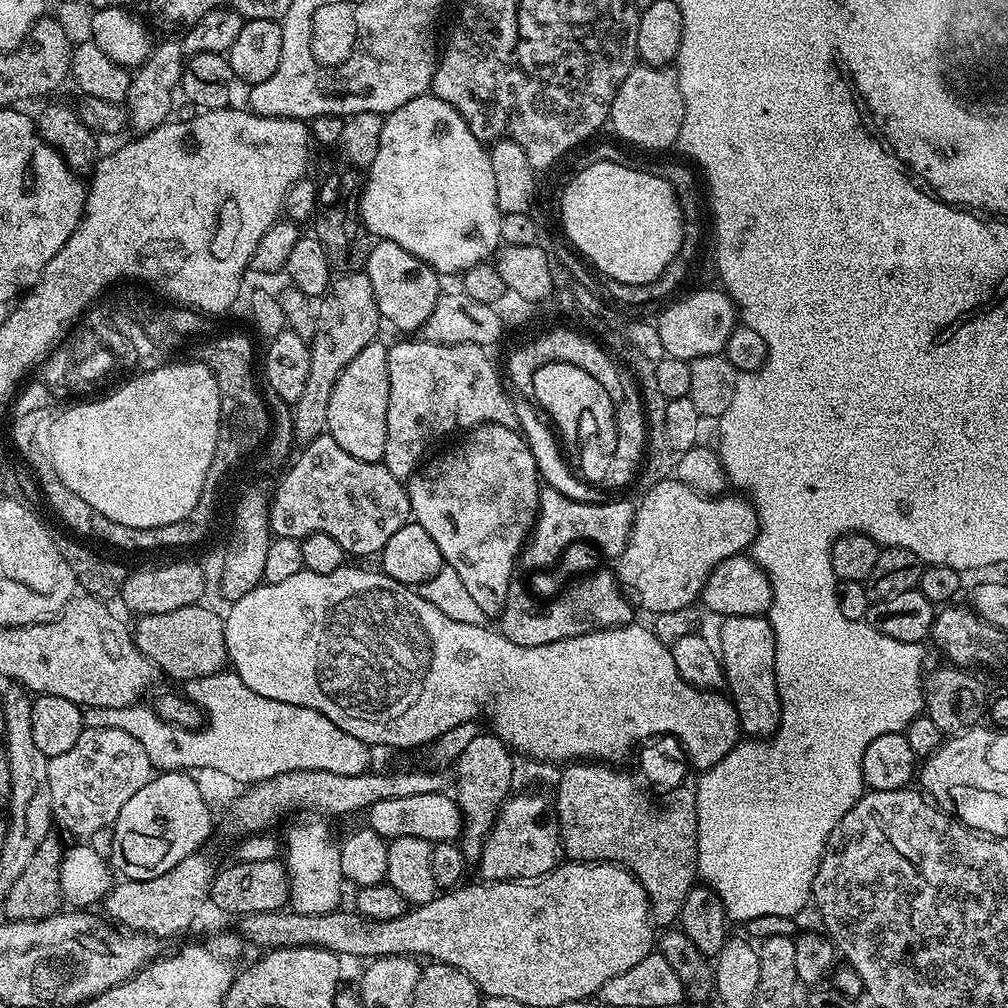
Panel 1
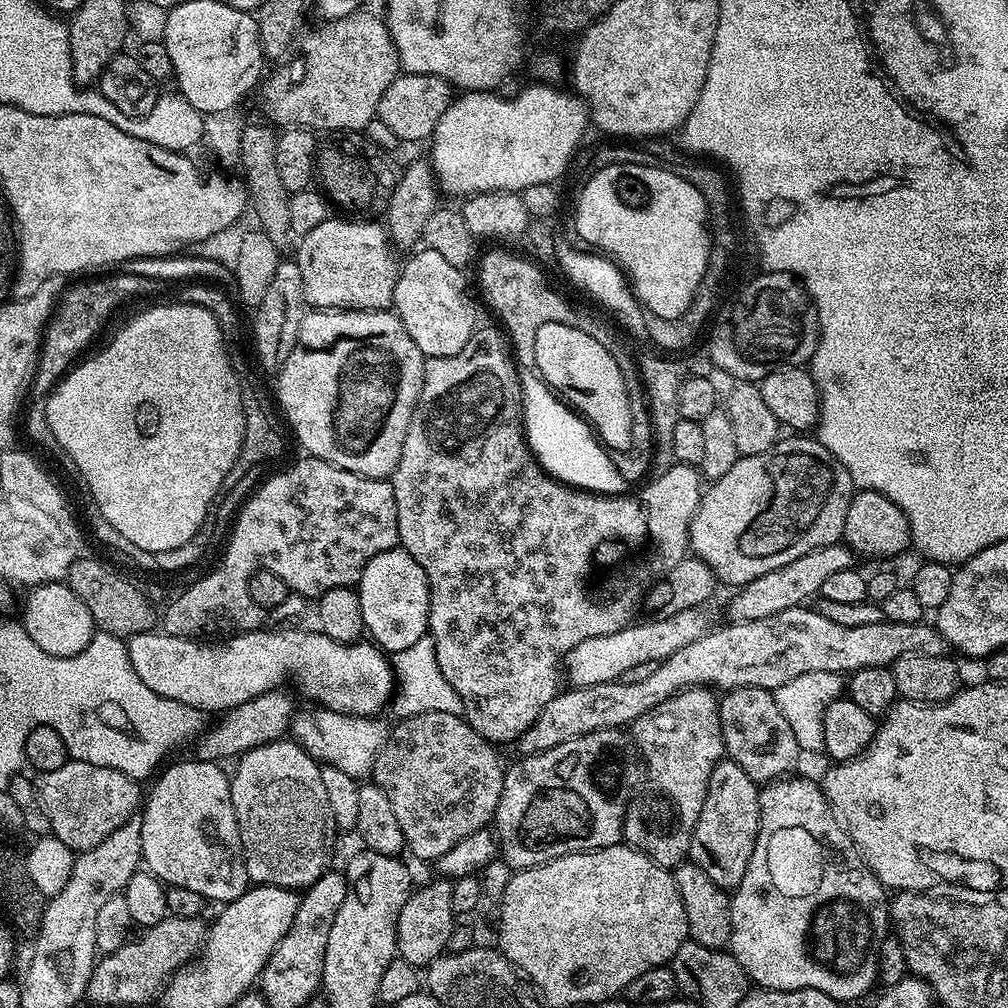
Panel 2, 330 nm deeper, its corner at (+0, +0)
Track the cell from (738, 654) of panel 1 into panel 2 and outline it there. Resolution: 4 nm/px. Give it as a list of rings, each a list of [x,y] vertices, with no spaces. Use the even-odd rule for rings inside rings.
[[[781,778],[771,781],[760,788],[760,829],[756,835],[754,854],[746,866],[746,874],[742,882],[731,893],[732,929],[728,948],[732,956],[742,966],[749,981],[757,988],[770,990],[822,990],[822,994],[830,994],[830,998],[841,1002],[856,1000],[864,996],[872,987],[877,987],[880,971],[878,958],[880,944],[890,932],[890,900],[886,888],[878,877],[868,868],[858,850],[852,844],[851,838],[845,831],[845,826],[832,811],[832,805],[824,797],[824,789],[812,780],[792,780],[796,778]]]

